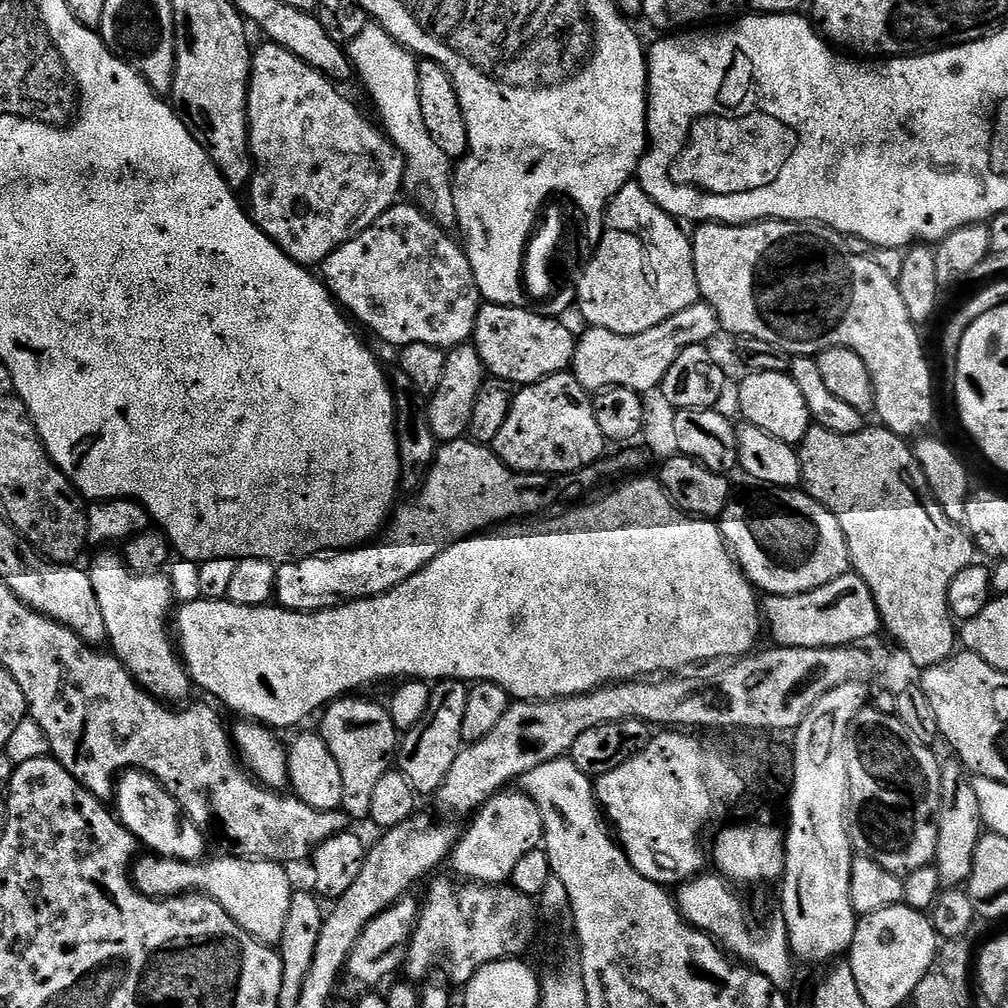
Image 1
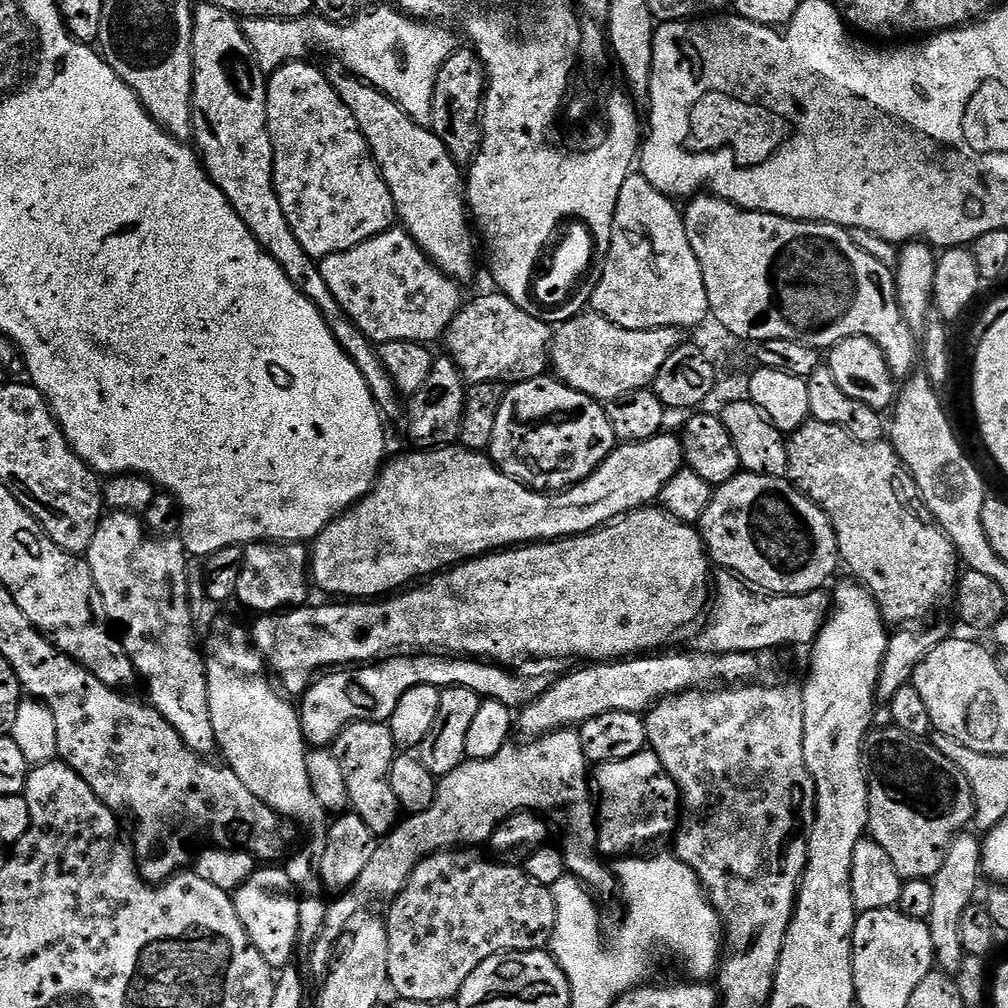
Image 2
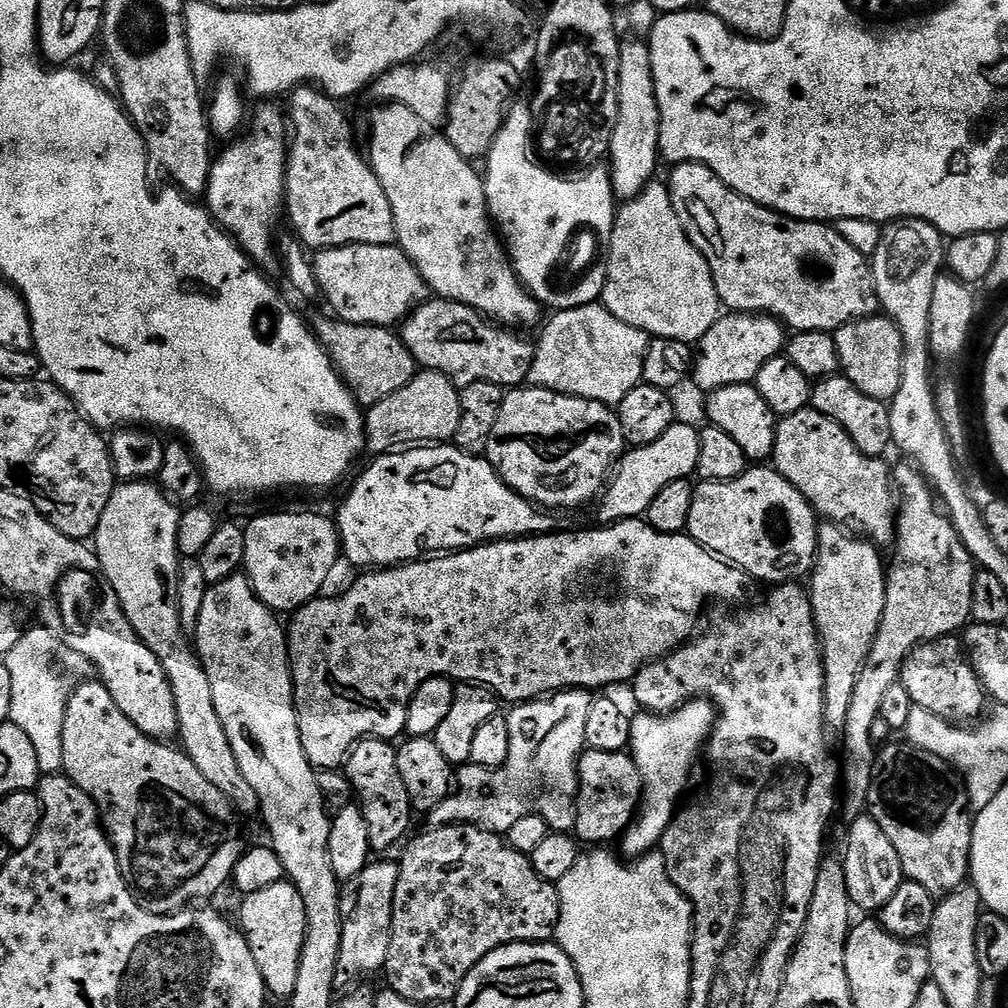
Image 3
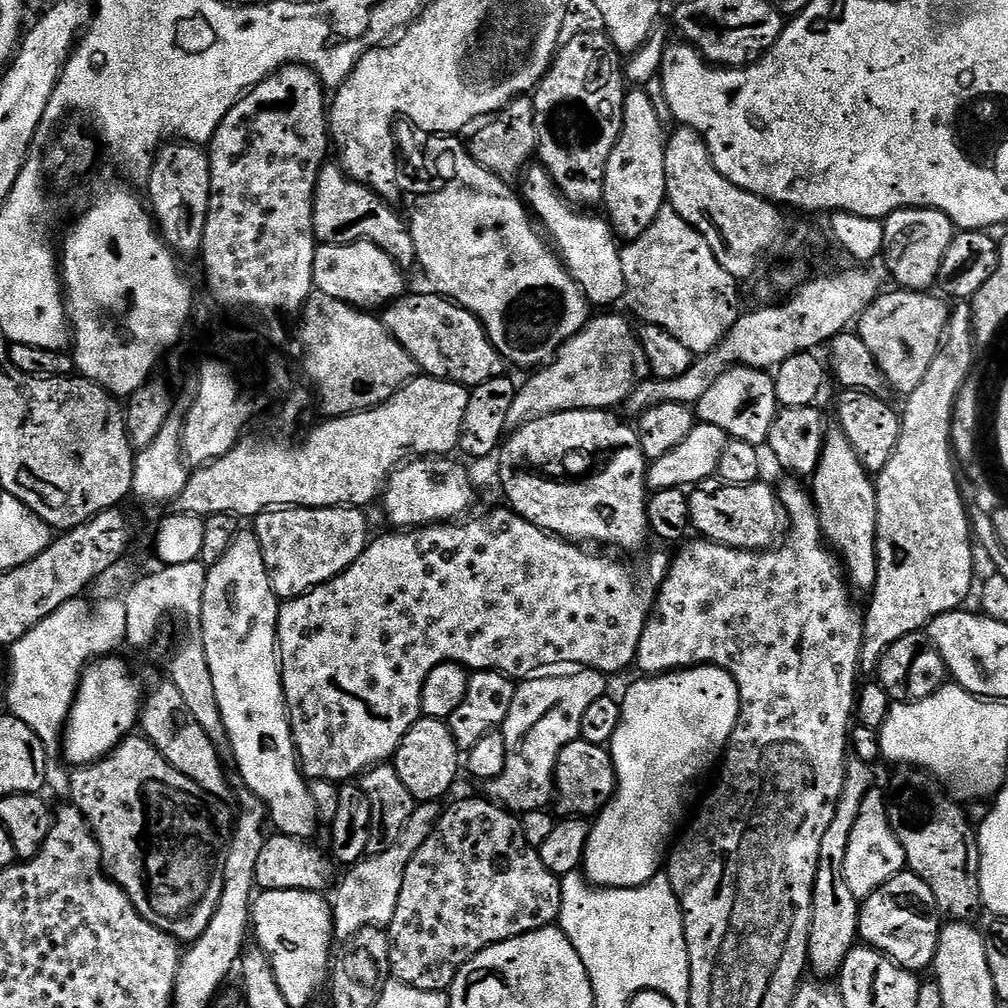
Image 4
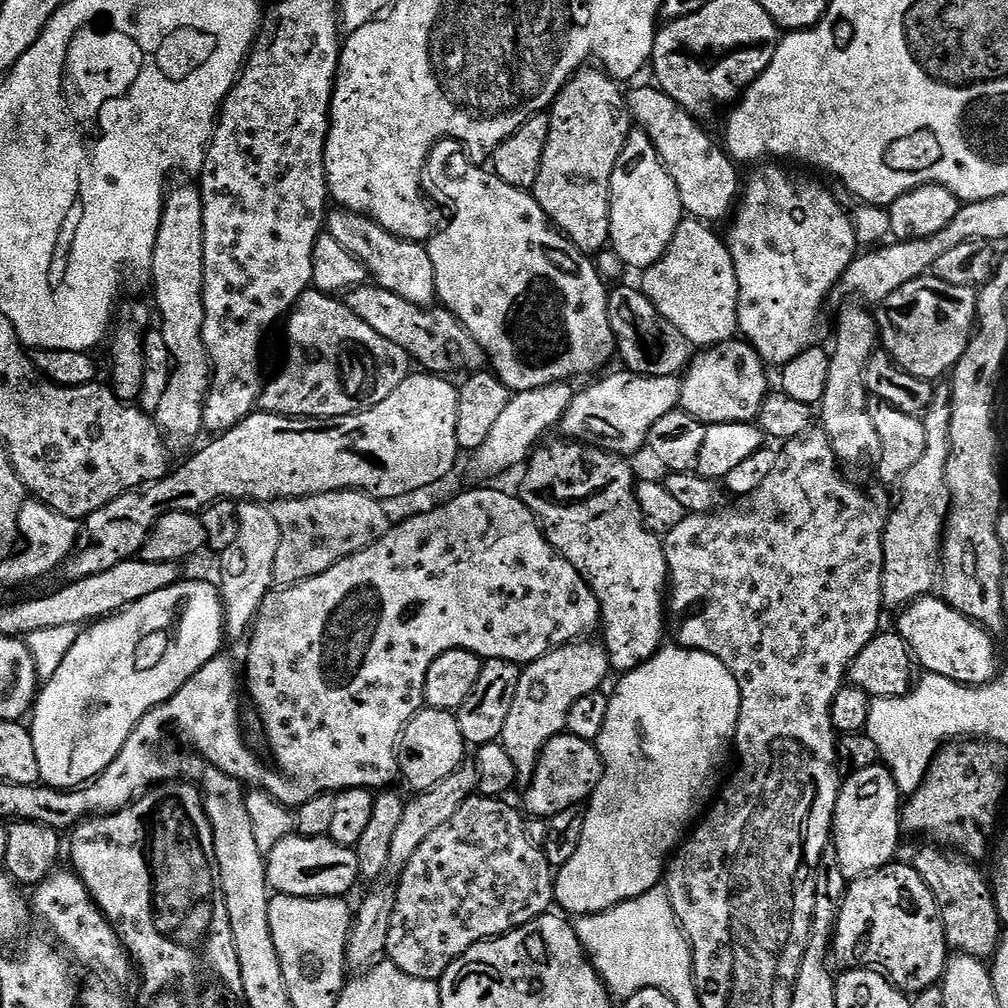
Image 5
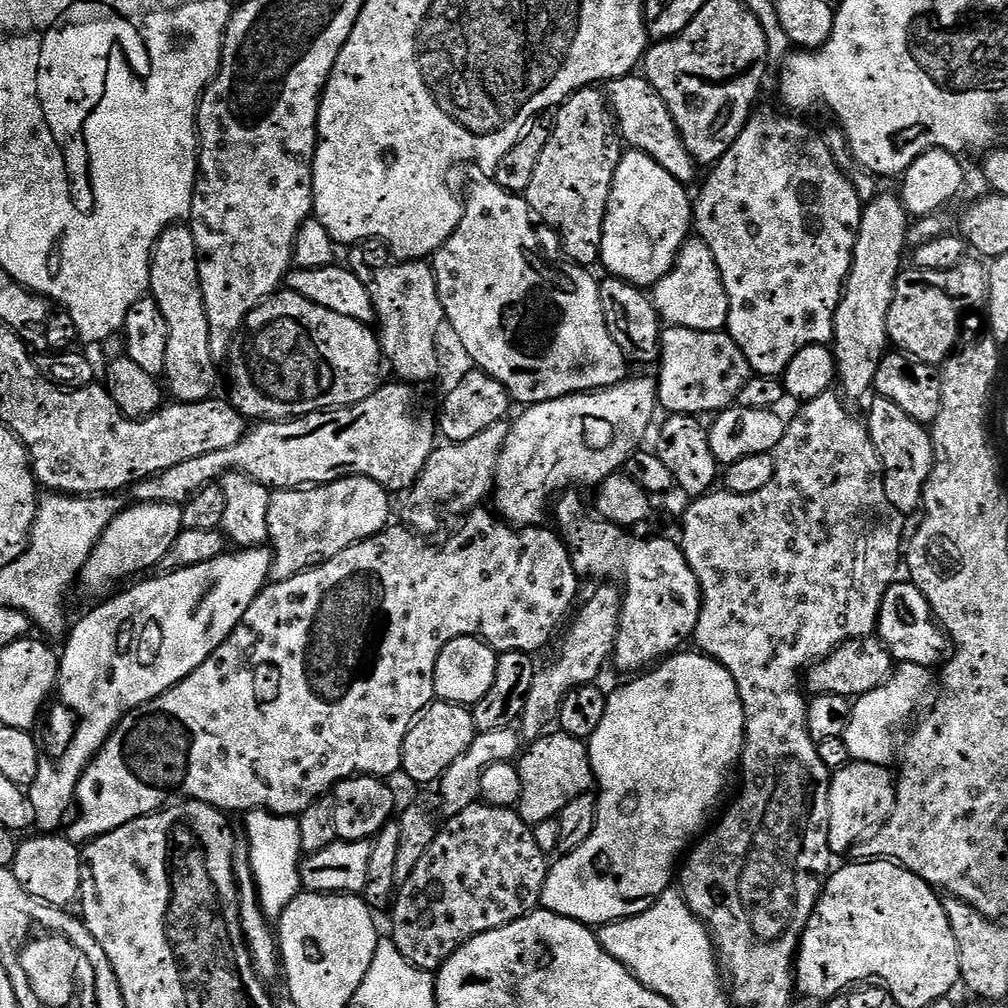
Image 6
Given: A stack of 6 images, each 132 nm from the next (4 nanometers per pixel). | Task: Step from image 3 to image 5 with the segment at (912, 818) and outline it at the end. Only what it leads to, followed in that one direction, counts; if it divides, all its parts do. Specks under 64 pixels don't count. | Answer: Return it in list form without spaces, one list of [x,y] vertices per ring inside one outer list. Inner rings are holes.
[[[940,846],[928,847],[932,848],[924,848],[917,854],[914,867],[922,882],[926,882],[934,894],[938,918],[944,927],[949,949],[962,956],[987,961],[995,956],[1002,935],[1002,921],[989,877],[980,873],[979,863],[949,854]]]

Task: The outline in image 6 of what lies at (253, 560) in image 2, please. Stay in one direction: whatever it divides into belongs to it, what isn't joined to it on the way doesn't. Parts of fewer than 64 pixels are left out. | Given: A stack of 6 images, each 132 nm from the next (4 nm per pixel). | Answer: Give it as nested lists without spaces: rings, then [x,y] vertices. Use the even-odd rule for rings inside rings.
[[[347,476],[329,484],[282,488],[272,492],[268,515],[268,539],[272,558],[273,581],[289,580],[298,574],[325,564],[330,558],[342,554],[350,546],[368,540],[389,527],[392,516],[392,500],[389,489],[365,476]]]

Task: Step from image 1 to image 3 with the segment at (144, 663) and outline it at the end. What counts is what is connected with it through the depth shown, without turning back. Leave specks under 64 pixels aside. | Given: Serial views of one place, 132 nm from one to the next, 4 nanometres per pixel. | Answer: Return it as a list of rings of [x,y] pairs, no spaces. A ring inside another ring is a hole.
[[[150,480],[117,483],[116,489],[110,494],[110,502],[106,502],[106,510],[102,510],[102,518],[98,518],[98,526],[94,533],[94,551],[100,569],[114,590],[130,626],[134,626],[134,634],[138,634],[141,642],[156,655],[168,679],[178,714],[179,747],[188,755],[190,762],[198,766],[198,774],[202,774],[202,778],[206,778],[206,782],[210,782],[210,786],[214,786],[218,794],[225,796],[237,813],[255,813],[260,807],[260,800],[254,794],[250,782],[246,782],[242,770],[238,770],[238,758],[234,758],[230,738],[226,738],[222,722],[218,722],[218,710],[214,710],[210,678],[206,678],[206,670],[180,621],[179,586],[182,557],[178,546],[178,534],[181,515],[181,509],[161,490],[159,483]]]

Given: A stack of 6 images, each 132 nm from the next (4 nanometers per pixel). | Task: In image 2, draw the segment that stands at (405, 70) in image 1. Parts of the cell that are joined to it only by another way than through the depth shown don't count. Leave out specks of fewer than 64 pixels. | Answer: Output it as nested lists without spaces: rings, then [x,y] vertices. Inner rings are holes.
[[[388,4],[365,7],[343,24],[334,24],[319,14],[309,14],[298,20],[257,16],[245,19],[242,27],[265,73],[271,74],[291,60],[303,60],[309,55],[307,52],[317,48],[342,62],[353,76],[384,92],[414,122],[431,125],[434,82],[438,70],[442,70],[442,62],[458,47],[457,33],[436,22],[421,22]]]

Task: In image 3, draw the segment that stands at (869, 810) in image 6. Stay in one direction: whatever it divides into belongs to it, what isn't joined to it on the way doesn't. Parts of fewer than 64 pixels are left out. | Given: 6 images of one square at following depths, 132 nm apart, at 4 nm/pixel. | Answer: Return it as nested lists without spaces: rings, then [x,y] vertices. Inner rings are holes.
[[[861,814],[858,819],[851,821],[848,828],[848,849],[842,855],[848,899],[864,914],[879,913],[906,880],[902,862],[898,862],[898,850],[894,850],[882,826],[878,826],[870,814]]]

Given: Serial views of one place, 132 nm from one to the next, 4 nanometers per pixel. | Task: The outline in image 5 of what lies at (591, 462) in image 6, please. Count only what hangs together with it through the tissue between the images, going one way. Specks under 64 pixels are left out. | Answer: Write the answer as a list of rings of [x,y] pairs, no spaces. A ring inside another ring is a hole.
[[[619,371],[590,385],[585,392],[577,391],[558,428],[573,441],[628,458],[631,452],[647,445],[654,422],[659,422],[665,414],[677,411],[681,377],[640,376],[637,372]]]

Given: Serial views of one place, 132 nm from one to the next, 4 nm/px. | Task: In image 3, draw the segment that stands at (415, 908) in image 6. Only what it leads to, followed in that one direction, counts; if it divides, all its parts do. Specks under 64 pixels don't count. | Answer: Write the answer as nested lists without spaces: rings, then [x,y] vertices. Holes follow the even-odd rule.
[[[442,824],[429,827],[427,830],[429,832],[424,832],[421,836],[416,837],[413,835],[407,841],[407,844],[409,843],[408,849],[405,850],[404,857],[399,857],[398,860],[400,865],[398,886],[394,886],[394,910],[392,911],[392,925],[390,926],[392,952],[386,954],[386,962],[382,969],[382,976],[388,979],[386,981],[387,987],[392,988],[402,998],[406,998],[413,1006],[440,1004],[443,1000],[455,1001],[466,974],[470,974],[470,970],[474,970],[474,966],[478,966],[478,962],[482,962],[482,958],[486,958],[486,954],[490,954],[507,944],[543,944],[551,941],[556,935],[556,927],[560,917],[559,887],[553,881],[543,880],[538,874],[538,870],[534,870],[532,857],[524,856],[518,850],[510,847],[503,835],[488,832],[486,829],[473,824]]]

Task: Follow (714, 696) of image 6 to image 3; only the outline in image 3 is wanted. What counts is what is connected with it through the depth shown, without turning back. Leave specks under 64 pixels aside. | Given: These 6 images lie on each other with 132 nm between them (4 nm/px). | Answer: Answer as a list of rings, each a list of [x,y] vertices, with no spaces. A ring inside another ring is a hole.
[[[697,698],[667,714],[641,711],[639,715],[632,716],[630,755],[638,766],[642,791],[634,822],[629,824],[628,831],[622,837],[625,852],[623,855],[628,858],[644,856],[647,852],[659,849],[660,839],[666,834],[673,816],[678,811],[682,800],[680,795],[688,784],[692,763],[695,760],[697,763],[716,726],[718,709],[711,700]]]

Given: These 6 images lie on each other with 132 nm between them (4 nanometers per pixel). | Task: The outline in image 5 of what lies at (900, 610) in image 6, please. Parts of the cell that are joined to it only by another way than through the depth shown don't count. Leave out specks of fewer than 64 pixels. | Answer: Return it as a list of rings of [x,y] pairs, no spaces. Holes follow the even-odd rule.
[[[929,594],[913,601],[900,615],[900,637],[910,646],[925,673],[969,686],[990,684],[997,679],[993,633],[951,608],[939,595]]]

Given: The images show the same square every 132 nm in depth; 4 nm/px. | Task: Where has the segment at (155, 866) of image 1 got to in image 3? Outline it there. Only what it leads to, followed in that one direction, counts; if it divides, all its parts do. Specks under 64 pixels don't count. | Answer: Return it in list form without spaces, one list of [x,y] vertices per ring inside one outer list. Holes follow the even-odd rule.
[[[281,882],[266,886],[266,890],[258,890],[254,894],[243,897],[244,905],[240,908],[239,927],[250,946],[250,954],[254,954],[254,962],[258,962],[258,974],[262,974],[262,982],[269,993],[290,998],[294,994],[294,985],[298,982],[298,962],[302,958],[302,942],[306,938],[306,906],[302,906],[302,894],[290,882]]]

